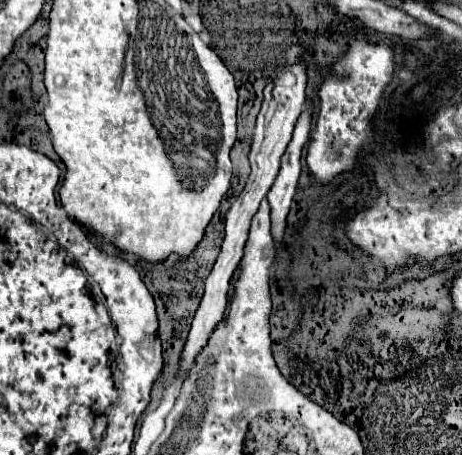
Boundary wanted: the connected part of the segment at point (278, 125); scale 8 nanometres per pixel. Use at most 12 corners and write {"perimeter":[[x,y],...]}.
{"perimeter":[[306,66],[264,88],[250,178],[180,354],[182,380],[222,320],[248,228],[280,170],[306,102]]}

